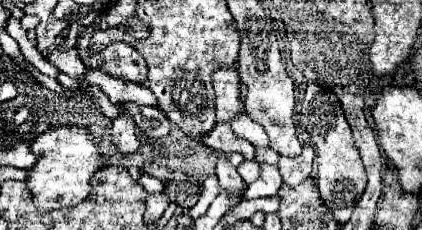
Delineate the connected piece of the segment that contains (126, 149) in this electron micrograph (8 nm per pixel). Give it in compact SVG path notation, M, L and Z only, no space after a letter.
M118 104L120 116L112 120L112 134L114 134L114 144L122 154L132 154L138 150L140 140L136 136L136 124L134 116L124 108L124 104Z

